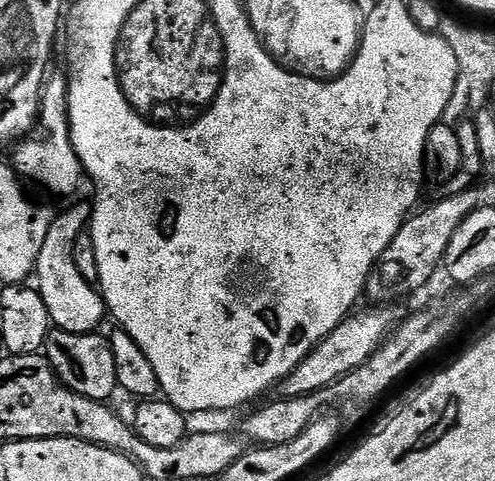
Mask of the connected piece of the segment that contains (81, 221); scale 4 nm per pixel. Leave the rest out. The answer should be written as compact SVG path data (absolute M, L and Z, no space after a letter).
M86 203L78 204L62 214L57 213L48 230L47 239L40 248L35 266L36 288L48 307L51 323L62 331L77 334L95 333L106 318L105 303L101 293L81 276L75 262L75 242L77 236L85 233L90 220L91 207Z

